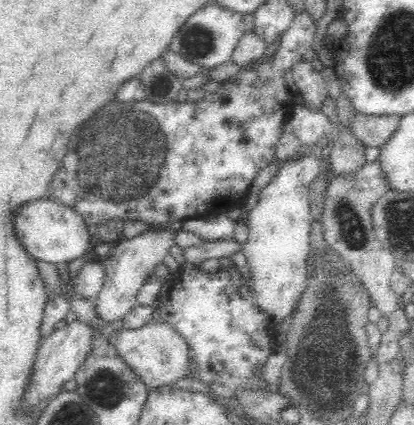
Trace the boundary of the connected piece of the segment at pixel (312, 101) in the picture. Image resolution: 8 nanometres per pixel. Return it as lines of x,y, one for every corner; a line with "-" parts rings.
301,58
292,63
290,70
295,82
294,90
302,94
305,106
320,110
327,96
326,85
320,71
314,69
310,60

